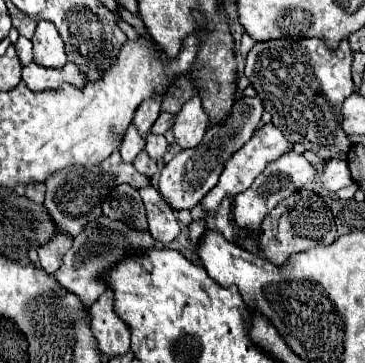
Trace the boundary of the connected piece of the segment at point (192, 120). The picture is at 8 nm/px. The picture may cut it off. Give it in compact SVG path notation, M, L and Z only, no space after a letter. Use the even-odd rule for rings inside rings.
M193 95L175 117L173 133L175 133L177 145L181 145L183 149L197 147L201 143L207 127L209 127L209 115L203 109L201 97Z

